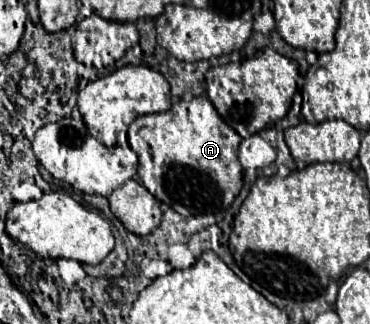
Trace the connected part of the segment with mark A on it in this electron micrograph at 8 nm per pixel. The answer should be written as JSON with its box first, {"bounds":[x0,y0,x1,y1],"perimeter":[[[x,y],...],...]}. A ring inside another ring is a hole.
{"bounds":[129,98,243,216],"perimeter":[[[209,98],[175,100],[171,110],[145,114],[131,122],[129,144],[139,156],[141,184],[181,216],[225,212],[243,186],[237,158],[241,136],[215,112]]]}

